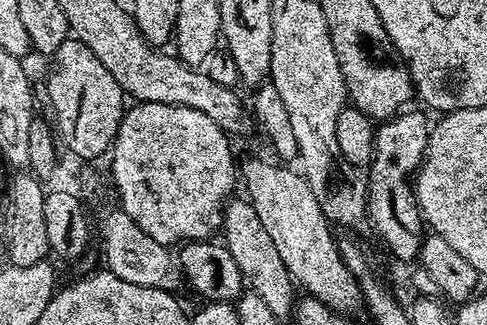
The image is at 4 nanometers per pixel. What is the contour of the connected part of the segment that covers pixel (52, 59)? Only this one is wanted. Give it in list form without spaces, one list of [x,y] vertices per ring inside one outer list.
[[[68,38],[61,42],[61,46],[57,46],[55,53],[49,57],[49,64],[51,69],[45,72],[45,79],[56,111],[54,127],[82,161],[95,160],[115,143],[125,111],[125,93],[113,74],[97,62],[97,54],[93,54],[93,50],[80,40]]]

